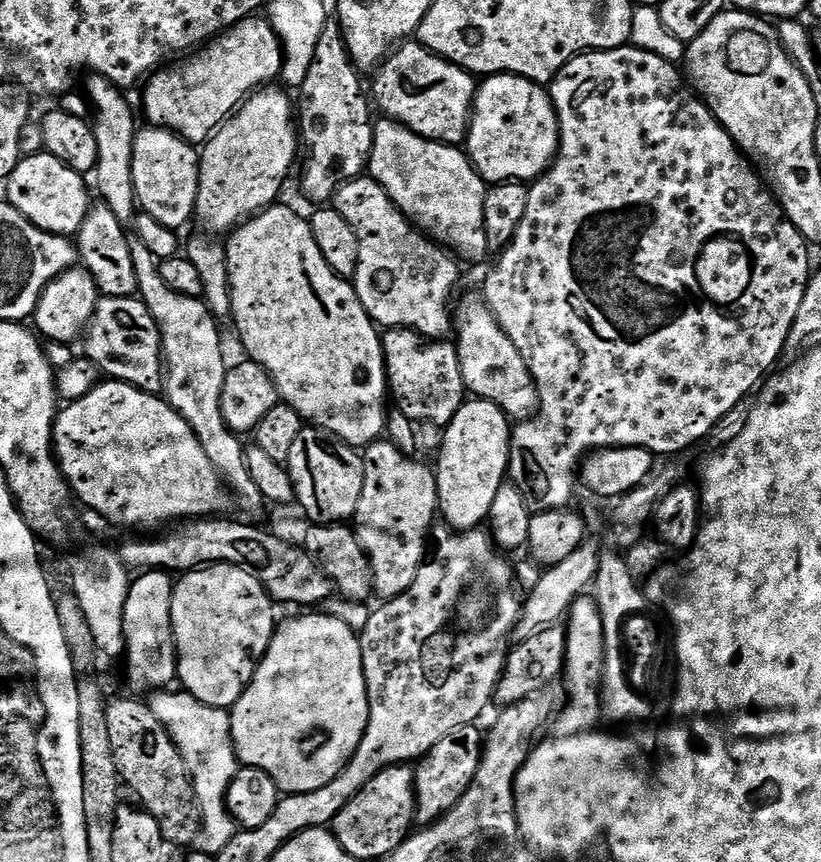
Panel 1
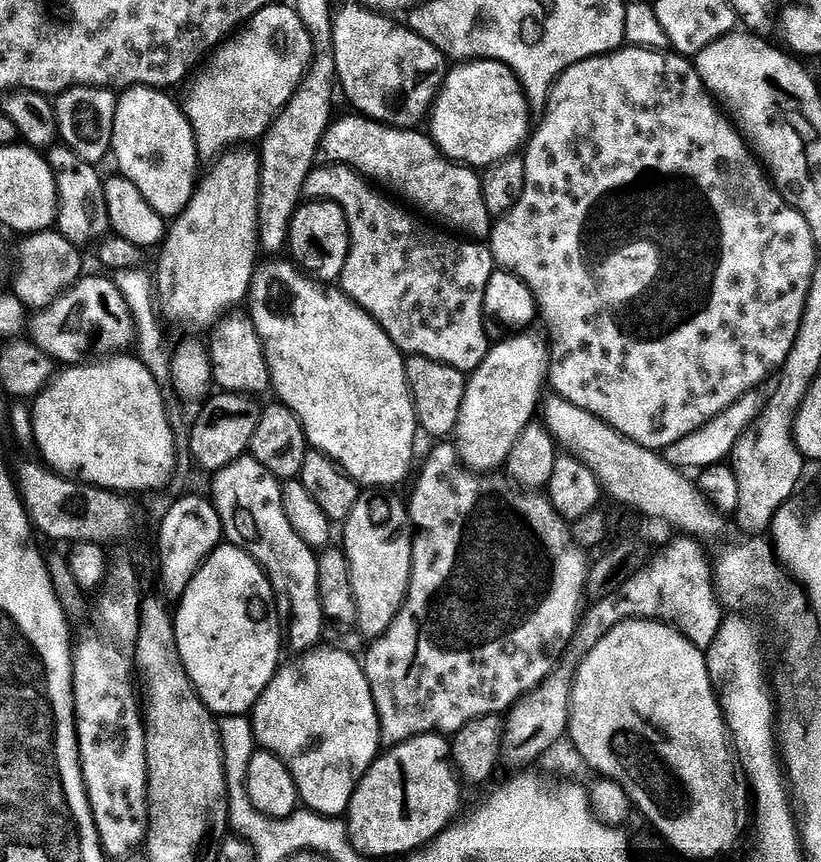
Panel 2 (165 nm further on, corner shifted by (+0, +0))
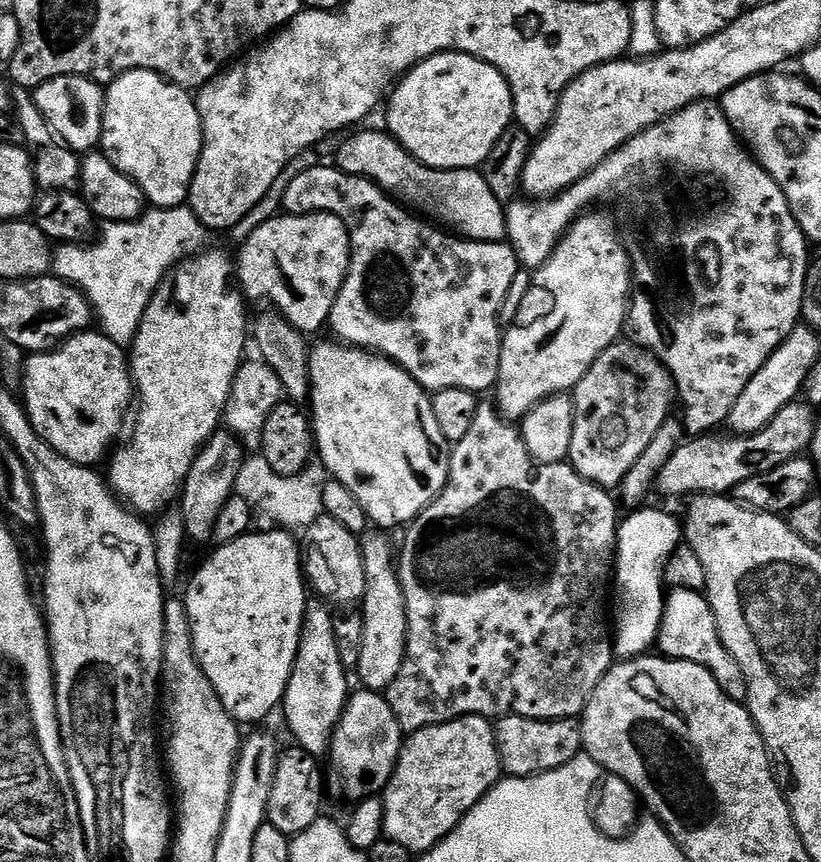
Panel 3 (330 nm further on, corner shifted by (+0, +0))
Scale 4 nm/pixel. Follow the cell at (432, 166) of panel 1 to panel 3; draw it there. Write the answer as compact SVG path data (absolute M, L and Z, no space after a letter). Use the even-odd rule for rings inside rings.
M384 130L354 133L337 150L334 164L343 172L372 180L393 200L401 205L411 206L417 213L439 222L445 229L461 237L493 242L505 239L504 214L506 208L503 203L500 205L501 197L487 184L483 171L476 168L426 166L420 160L415 160L392 135Z

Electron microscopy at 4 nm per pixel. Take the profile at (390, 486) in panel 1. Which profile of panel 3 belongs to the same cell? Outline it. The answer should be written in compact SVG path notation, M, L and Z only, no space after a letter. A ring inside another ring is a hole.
M367 536L363 537L360 544L360 554L364 560L364 612L362 611L362 642L354 672L355 675L360 675L360 680L364 683L361 685L365 689L384 690L398 674L404 660L408 623L404 609L404 591L400 588L400 577L388 544L380 536Z

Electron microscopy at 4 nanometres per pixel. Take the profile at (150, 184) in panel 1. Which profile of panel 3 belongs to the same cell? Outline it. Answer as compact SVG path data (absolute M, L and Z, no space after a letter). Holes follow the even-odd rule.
M132 68L128 72L119 73L107 85L103 95L103 120L99 147L104 157L139 186L149 205L158 208L181 207L187 201L188 186L203 146L202 122L193 93L189 89L179 88L157 72L145 68Z

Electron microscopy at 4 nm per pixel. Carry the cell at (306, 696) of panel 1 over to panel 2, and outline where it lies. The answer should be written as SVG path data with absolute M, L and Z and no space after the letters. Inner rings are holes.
M317 646L299 658L277 668L276 676L258 698L250 713L252 735L259 747L272 752L290 770L305 809L322 816L343 817L352 795L368 768L381 755L380 719L374 706L372 691L363 663L340 648Z

